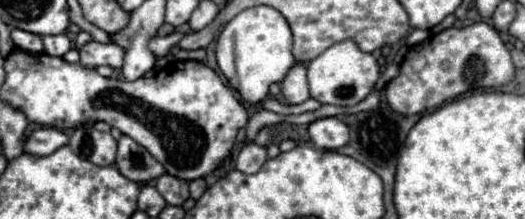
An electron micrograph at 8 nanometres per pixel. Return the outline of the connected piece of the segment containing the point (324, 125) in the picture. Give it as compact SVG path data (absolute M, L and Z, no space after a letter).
M319 118L309 124L309 136L319 150L337 150L349 142L349 128L339 118Z

